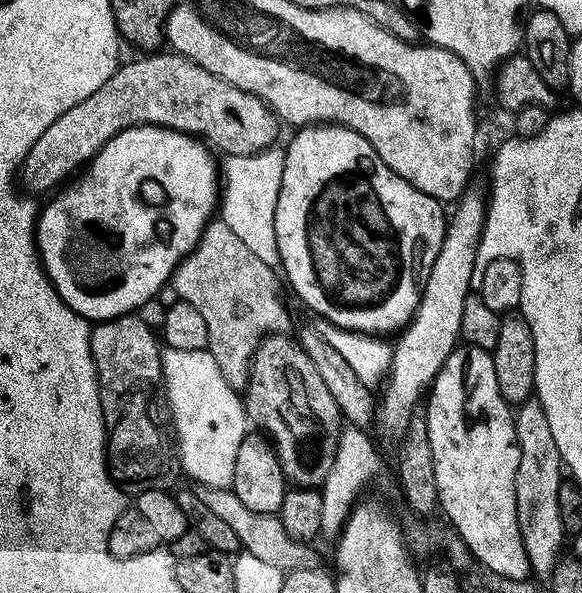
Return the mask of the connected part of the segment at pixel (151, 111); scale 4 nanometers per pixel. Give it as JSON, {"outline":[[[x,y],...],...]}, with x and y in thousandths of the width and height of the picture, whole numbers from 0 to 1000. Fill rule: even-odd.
{"outline":[[[268,84],[242,94],[247,94],[242,101],[227,101],[222,108],[220,103],[208,106],[199,123],[182,138],[175,138],[175,145],[168,145],[168,152],[162,152],[155,165],[141,165],[134,179],[120,179],[113,192],[93,199],[93,206],[86,206],[86,212],[72,219],[72,233],[58,239],[38,278],[38,310],[41,297],[41,310],[50,317],[43,319],[50,325],[82,322],[88,325],[119,302],[115,297],[136,277],[144,280],[158,272],[189,233],[196,233],[210,219],[239,209],[270,209],[280,216],[297,216],[302,223],[320,223],[325,229],[356,239],[373,258],[385,256],[383,260],[450,256],[476,241],[474,221],[485,216],[485,209],[450,165],[423,152],[409,152],[409,145],[375,132],[361,118],[340,111],[326,98],[309,94],[304,88]]]}

